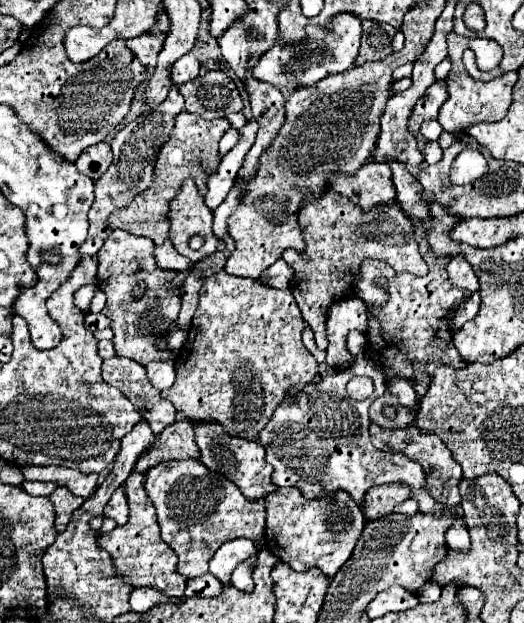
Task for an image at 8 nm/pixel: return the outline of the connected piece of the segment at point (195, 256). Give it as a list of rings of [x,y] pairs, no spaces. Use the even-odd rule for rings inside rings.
[[[186,180],[184,186],[180,188],[180,194],[172,198],[170,210],[168,210],[168,222],[170,222],[170,232],[168,232],[170,242],[190,262],[198,262],[216,252],[218,240],[212,234],[212,212],[206,208],[194,182]],[[194,234],[200,234],[206,238],[200,250],[192,250],[188,246],[190,236]]]

